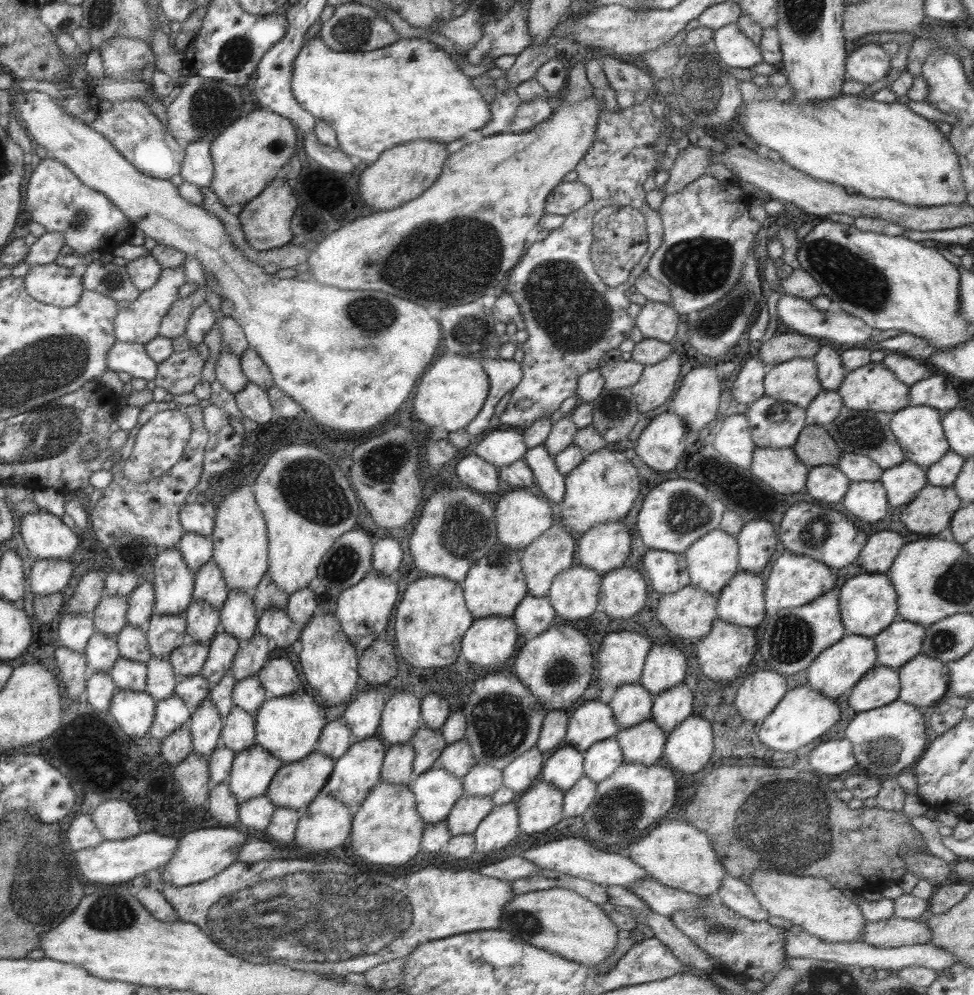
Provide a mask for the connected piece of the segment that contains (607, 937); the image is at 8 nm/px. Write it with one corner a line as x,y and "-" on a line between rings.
547,888
514,896
502,909
501,918
500,930
512,932
536,948
589,967
602,966
615,951
617,926
600,905
567,888

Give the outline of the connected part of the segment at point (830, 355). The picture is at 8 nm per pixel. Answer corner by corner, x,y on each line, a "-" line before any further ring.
822,346
813,361
823,388
837,391
847,373
840,354
832,346

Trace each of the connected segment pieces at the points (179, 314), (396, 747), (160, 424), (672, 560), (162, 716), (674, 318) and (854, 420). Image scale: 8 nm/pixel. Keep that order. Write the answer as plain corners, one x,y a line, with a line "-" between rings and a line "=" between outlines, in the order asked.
199,288
190,296
176,300
162,319
159,335
173,339
184,335
194,309
207,300
208,294
206,288
=
408,743
391,744
383,760
381,778
391,783
404,783
410,787
413,780
414,747
=
168,409
157,412
140,427
129,459
121,461
124,476
129,481
144,482
164,474
182,458
190,437
191,429
184,411
=
649,549
643,558
646,576
656,592
673,593
691,584
685,553
=
175,693
166,700
160,700
156,704
154,723
150,726
148,736
163,740
182,724
189,722
191,714
192,710
=
647,300
645,304
641,305
641,311
638,313
635,326
641,330
644,338
655,338
669,343
676,336
676,326
683,318
676,312
675,308
672,308
671,303
=
844,407
835,419
823,427
830,433
830,436
844,453
853,452
869,456
885,471
887,468
892,468
906,460
904,451
890,428
892,417
893,413

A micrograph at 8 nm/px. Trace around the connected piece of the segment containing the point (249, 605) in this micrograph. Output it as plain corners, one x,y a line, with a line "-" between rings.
229,591
220,613
218,631
227,632
238,640
248,641
258,632
259,614
253,597
246,591

